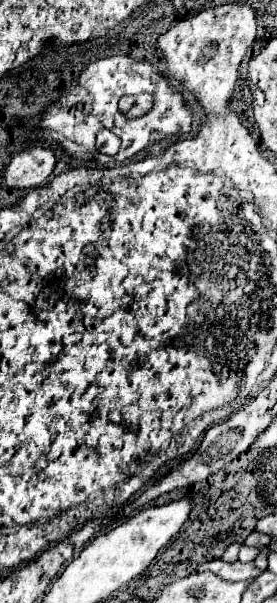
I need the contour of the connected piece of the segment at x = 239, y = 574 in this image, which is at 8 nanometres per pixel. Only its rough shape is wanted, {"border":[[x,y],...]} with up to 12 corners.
{"border":[[220,559],[199,565],[230,582],[260,575],[253,562],[226,563]]}

